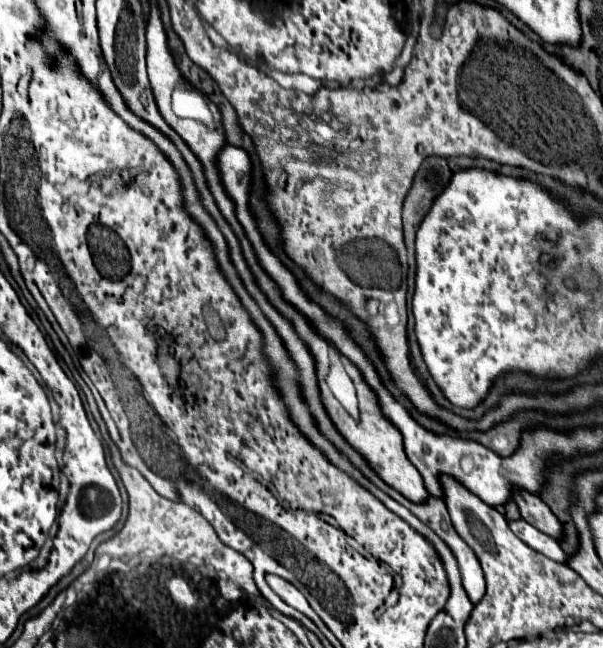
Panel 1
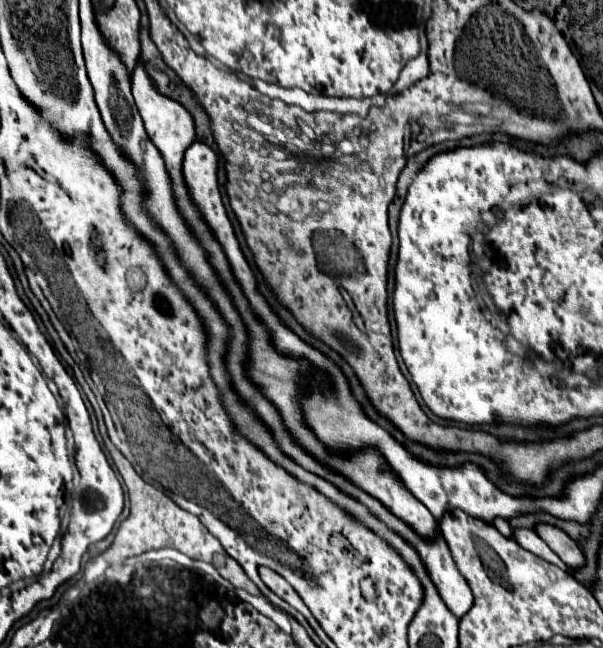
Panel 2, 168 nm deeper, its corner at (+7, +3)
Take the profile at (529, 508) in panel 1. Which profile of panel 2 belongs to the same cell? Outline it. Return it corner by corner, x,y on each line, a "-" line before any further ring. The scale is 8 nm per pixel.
535,524
535,532
549,544
549,548
551,548
569,568
579,568
579,566
583,566
583,562
585,562
583,552
579,550
577,542
573,542
561,528
551,526
551,524

